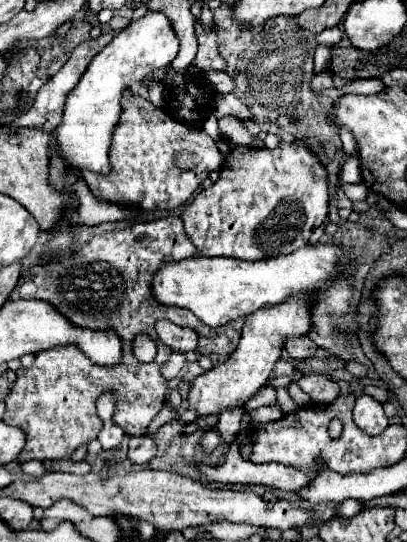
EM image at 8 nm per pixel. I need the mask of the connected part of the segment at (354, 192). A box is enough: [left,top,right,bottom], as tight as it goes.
[342,183,364,205]

